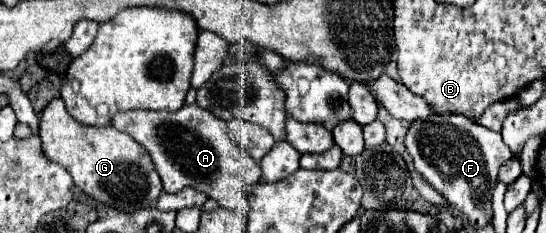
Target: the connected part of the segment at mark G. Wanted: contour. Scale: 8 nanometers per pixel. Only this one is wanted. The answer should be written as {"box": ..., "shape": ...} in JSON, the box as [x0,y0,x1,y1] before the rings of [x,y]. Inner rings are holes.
{"box":[40,99,162,211],"shape":[[[52,99],[40,113],[42,151],[50,161],[62,165],[88,197],[118,211],[140,211],[152,207],[162,193],[162,181],[154,169],[148,151],[128,133],[116,127],[92,127],[78,123],[64,107],[64,101]]]}

